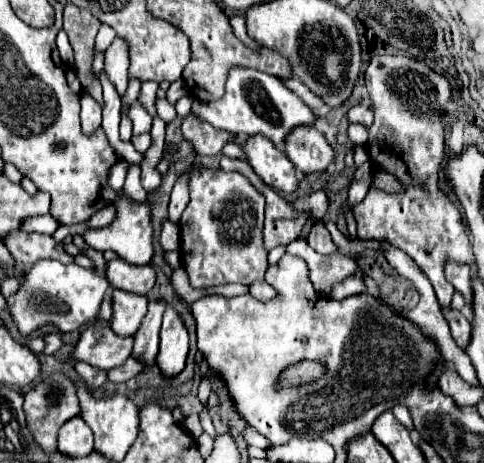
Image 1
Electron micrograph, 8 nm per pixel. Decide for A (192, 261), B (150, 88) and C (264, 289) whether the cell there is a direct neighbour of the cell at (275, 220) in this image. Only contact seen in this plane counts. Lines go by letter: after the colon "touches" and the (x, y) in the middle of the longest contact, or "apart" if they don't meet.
A: touches (259, 192)
B: apart
C: apart

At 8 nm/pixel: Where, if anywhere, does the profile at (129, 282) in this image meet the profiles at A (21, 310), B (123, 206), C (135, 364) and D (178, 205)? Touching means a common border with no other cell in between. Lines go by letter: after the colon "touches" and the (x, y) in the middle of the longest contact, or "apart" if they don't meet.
A: touches (107, 280)
B: touches (133, 263)
C: apart
D: apart

